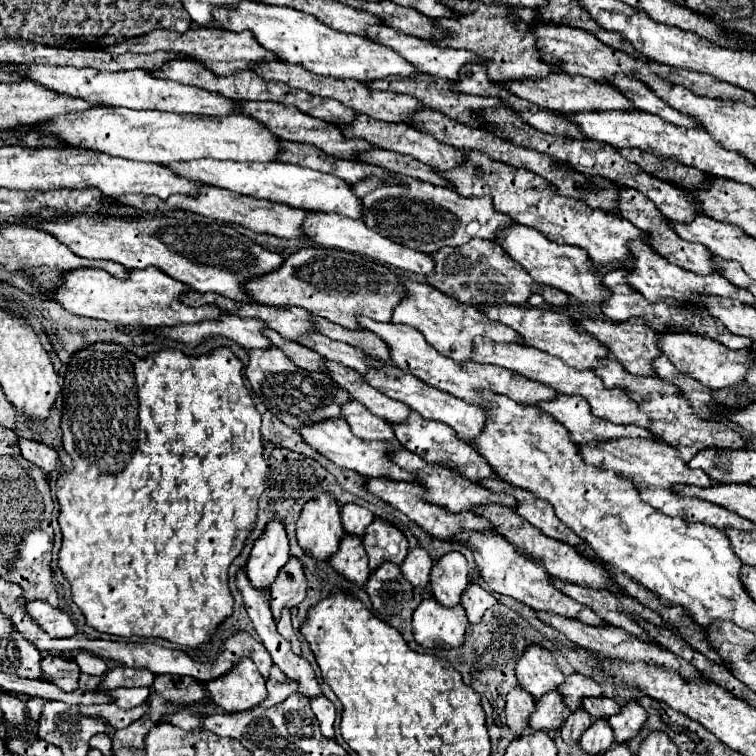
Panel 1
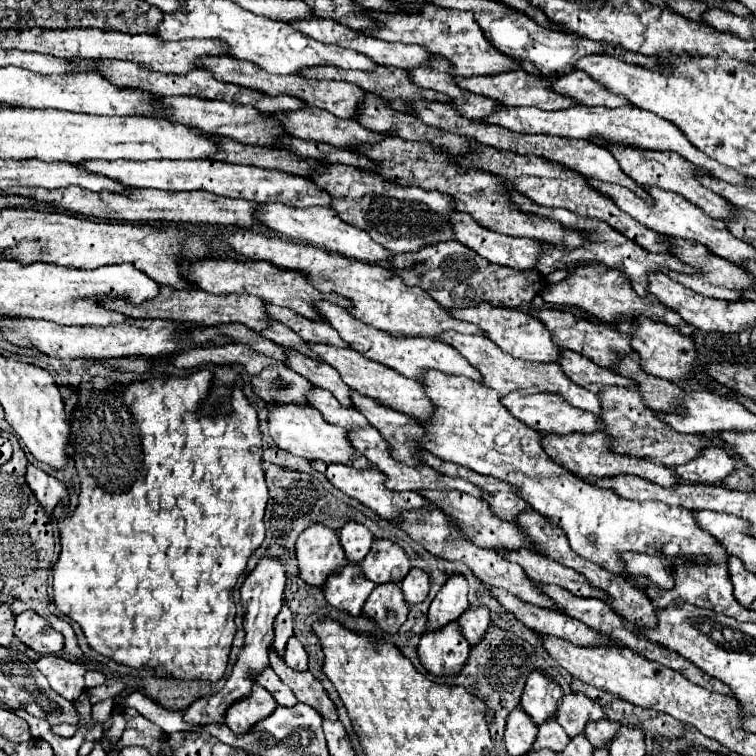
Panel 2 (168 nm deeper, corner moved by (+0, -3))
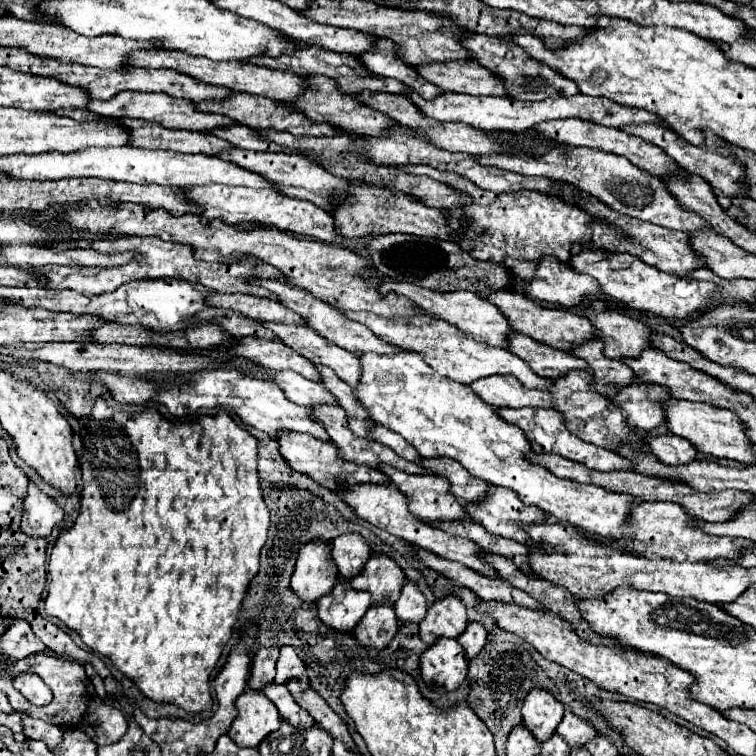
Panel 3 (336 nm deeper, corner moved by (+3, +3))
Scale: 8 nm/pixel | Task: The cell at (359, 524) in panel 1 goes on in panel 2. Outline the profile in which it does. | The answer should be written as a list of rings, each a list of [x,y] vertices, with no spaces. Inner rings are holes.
[[[349,521],[341,531],[339,531],[339,541],[345,551],[347,561],[351,563],[361,563],[365,555],[369,553],[369,547],[373,543],[373,535],[365,525]]]

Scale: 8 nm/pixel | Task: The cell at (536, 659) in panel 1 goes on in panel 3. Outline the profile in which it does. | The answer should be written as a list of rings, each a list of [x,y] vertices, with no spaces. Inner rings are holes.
[[[532,687],[522,705],[524,725],[534,733],[538,741],[546,741],[562,721],[564,705],[548,691],[540,687]]]

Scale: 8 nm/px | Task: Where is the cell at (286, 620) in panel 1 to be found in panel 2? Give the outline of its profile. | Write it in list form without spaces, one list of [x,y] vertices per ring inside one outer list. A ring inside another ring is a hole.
[[[291,637],[291,639],[287,641],[285,663],[287,663],[291,669],[297,669],[297,671],[305,671],[305,669],[307,669],[307,653],[305,653],[305,649],[303,649],[303,645],[299,643],[297,637]]]

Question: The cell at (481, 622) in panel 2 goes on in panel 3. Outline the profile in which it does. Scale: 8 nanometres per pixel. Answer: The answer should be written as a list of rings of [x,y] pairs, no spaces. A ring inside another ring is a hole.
[[[470,621],[468,625],[466,625],[466,629],[464,629],[464,633],[462,635],[458,635],[456,637],[456,641],[464,647],[464,651],[466,651],[466,659],[472,659],[474,655],[478,655],[478,651],[484,647],[484,643],[486,643],[486,629],[484,629],[484,625],[482,623],[478,623],[478,621]]]

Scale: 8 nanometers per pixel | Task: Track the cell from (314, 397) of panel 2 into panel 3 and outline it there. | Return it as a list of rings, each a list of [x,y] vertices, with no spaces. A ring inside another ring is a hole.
[[[268,371],[268,375],[280,385],[280,389],[284,389],[286,397],[296,405],[338,405],[338,399],[322,383],[308,381],[294,371]]]

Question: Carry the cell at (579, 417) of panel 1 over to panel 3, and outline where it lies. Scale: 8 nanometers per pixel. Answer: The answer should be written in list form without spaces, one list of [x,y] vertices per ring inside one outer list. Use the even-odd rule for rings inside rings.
[[[484,377],[470,385],[492,407],[552,407],[552,395],[548,391],[524,389],[516,377]]]

